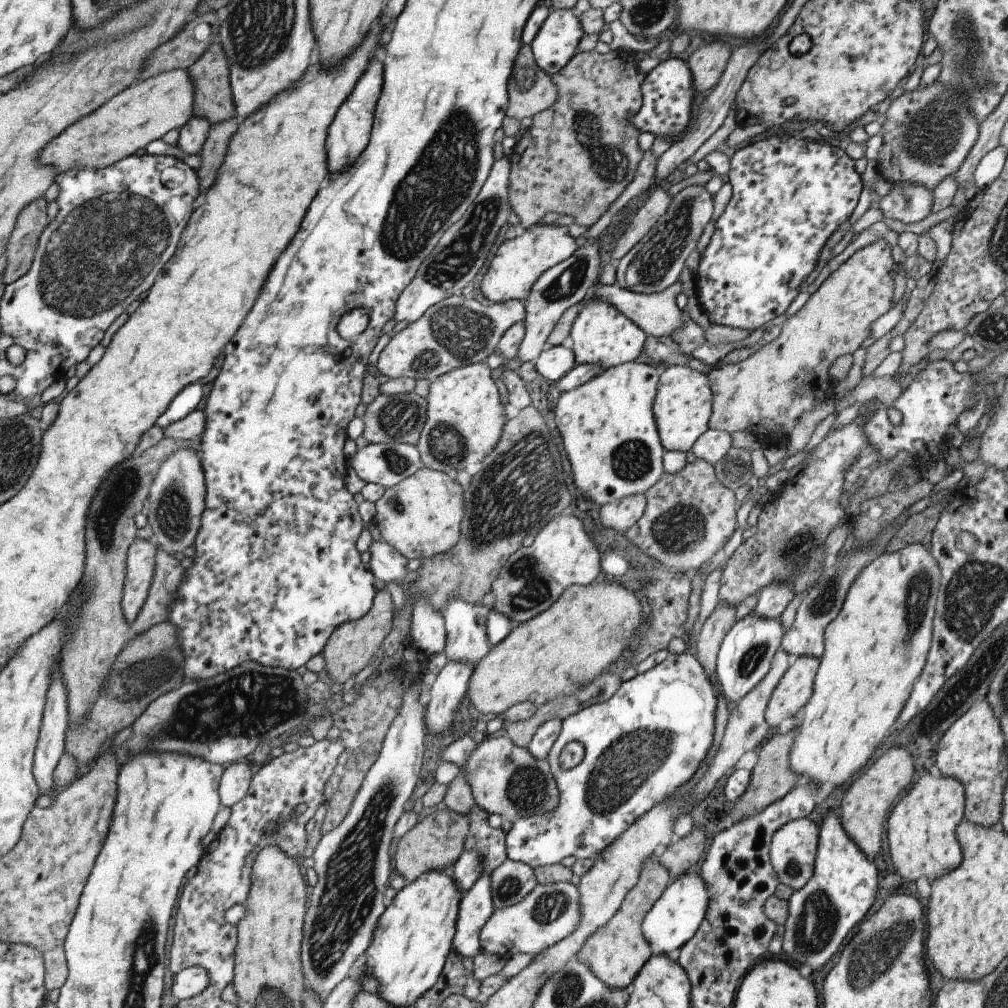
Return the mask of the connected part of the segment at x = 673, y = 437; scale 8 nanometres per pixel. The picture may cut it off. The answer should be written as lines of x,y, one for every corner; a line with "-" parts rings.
671,365
659,371
652,411
664,450
684,453
690,450
697,437
708,429
711,407
712,392
706,374
681,365

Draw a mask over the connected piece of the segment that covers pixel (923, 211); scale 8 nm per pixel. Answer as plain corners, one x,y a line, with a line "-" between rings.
895,181
891,183
888,194
876,198
875,205
883,215
897,222
915,224
929,216
932,200
932,192
925,186
909,181

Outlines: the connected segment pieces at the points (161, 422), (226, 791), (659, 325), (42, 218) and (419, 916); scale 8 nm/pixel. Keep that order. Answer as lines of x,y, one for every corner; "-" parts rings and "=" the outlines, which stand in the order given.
191,382
184,386
165,408
165,412
155,420
154,423
160,429
167,428
173,422
183,419
193,412
202,396
201,385
198,382
=
244,760
228,764
219,779
218,797
221,807
230,808
239,802
246,795
251,779
251,770
=
676,280
671,286
664,288
661,292
649,294
628,291
619,286
596,284
589,295
594,300
603,299
612,304
623,316
626,316
633,324
636,324
637,328
640,328
645,336
670,337
684,323
682,310
679,310
675,305
675,296
681,291
681,284
=
43,196
20,210
4,248
4,285
15,282
29,270
38,238
49,221
45,212
47,204
=
451,868
447,872
425,871
406,886
403,886
384,908
372,940
363,954
363,963
368,970
368,977
376,978
379,982
378,997
382,998
390,1007
408,1007
413,1004
421,994
427,992
440,975
445,964
446,956
452,950
452,938
456,929
458,904
462,894
454,885

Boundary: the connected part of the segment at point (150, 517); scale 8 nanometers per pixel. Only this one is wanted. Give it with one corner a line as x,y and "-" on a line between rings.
178,449
162,461
149,487
144,513
152,530
150,541
171,556
191,546
199,530
205,496
203,470
199,460
199,456
192,449

